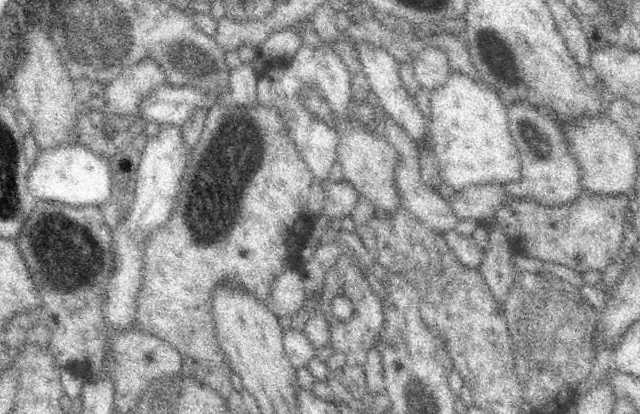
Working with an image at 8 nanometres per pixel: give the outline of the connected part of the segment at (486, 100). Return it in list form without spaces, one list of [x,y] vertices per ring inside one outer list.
[[[450,73],[446,82],[429,94],[426,102],[429,105],[426,129],[429,135],[429,146],[436,161],[436,182],[444,182],[455,191],[459,191],[468,186],[492,182],[504,185],[520,176],[519,154],[507,127],[507,106],[502,104],[502,100],[492,90],[472,84],[462,74]]]

